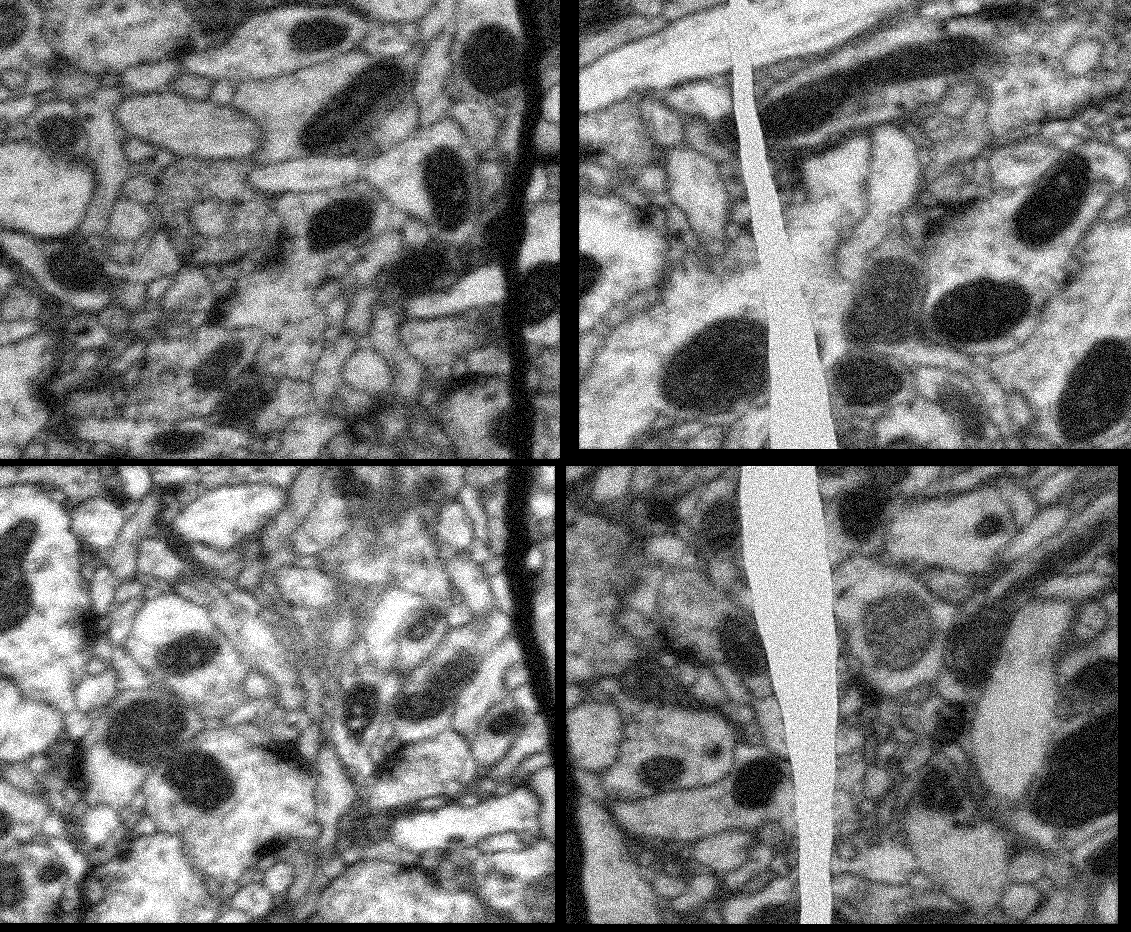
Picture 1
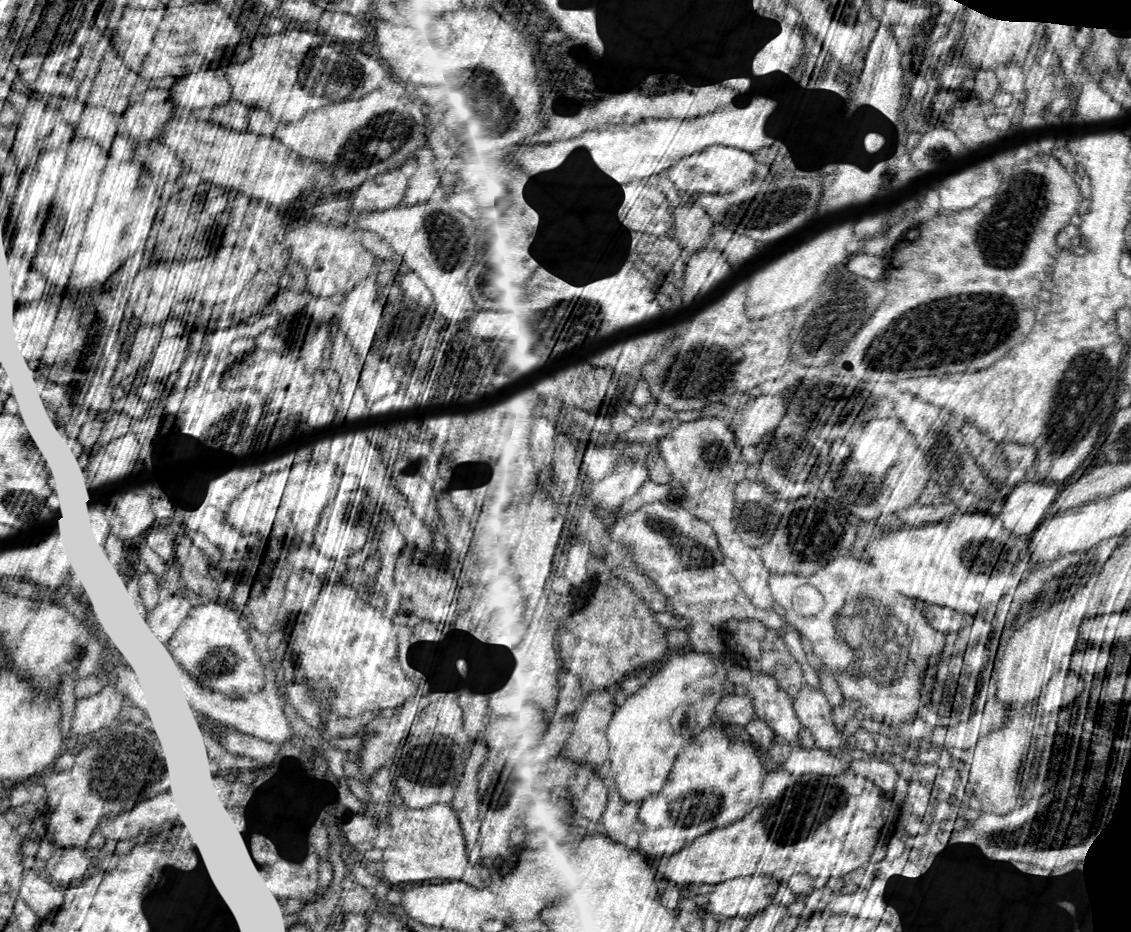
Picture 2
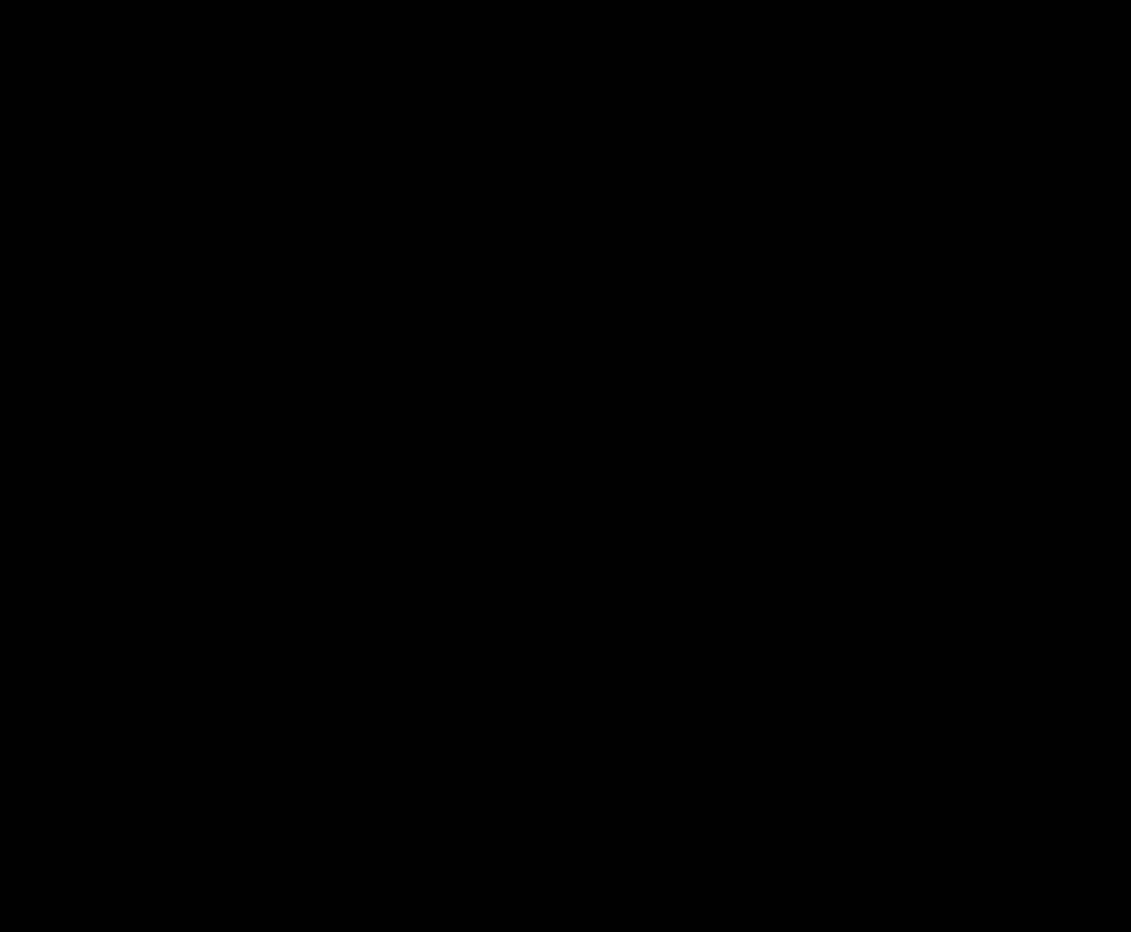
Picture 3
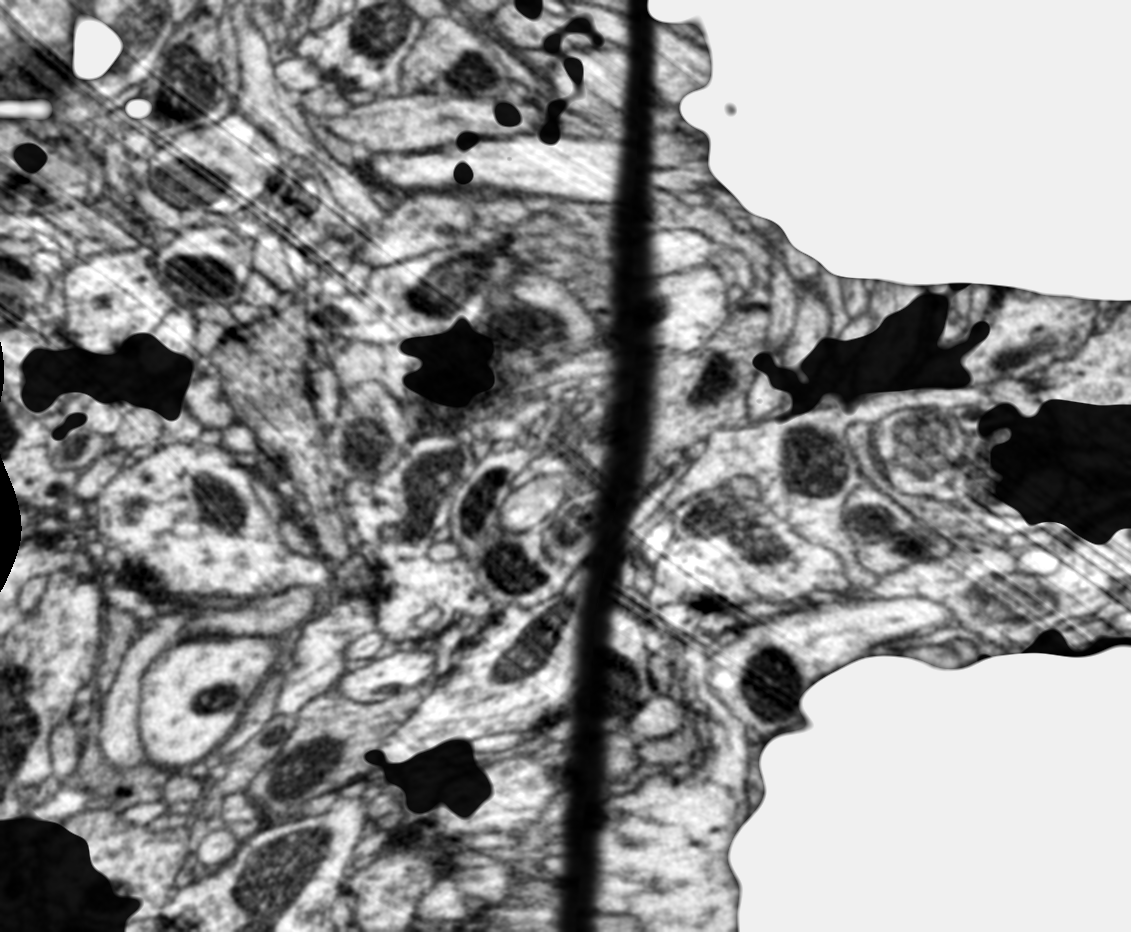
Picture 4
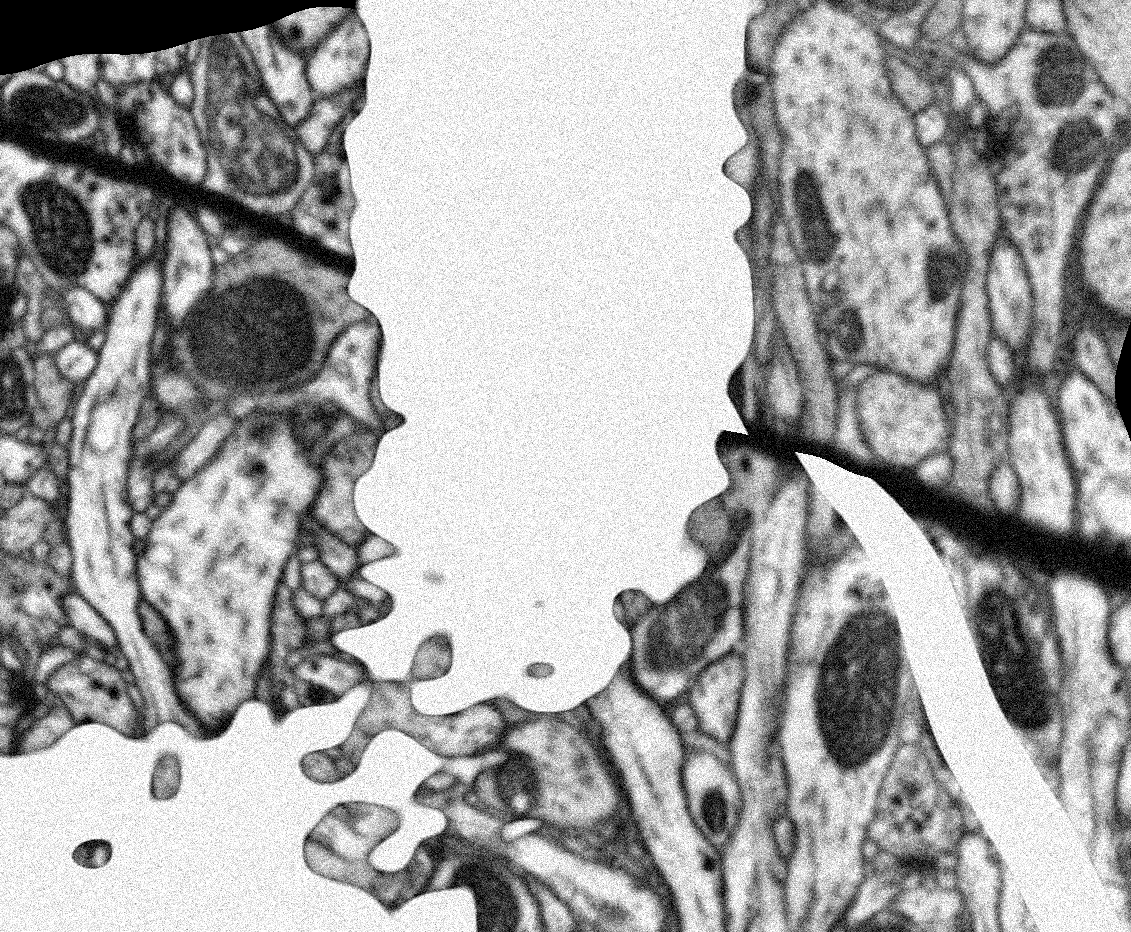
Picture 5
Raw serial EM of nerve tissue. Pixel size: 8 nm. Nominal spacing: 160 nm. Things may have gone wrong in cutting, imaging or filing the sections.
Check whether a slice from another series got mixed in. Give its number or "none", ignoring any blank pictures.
5

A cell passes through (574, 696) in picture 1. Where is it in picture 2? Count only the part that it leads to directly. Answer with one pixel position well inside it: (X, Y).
(589, 741)

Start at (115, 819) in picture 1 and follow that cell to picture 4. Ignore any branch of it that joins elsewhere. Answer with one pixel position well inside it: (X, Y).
(217, 848)

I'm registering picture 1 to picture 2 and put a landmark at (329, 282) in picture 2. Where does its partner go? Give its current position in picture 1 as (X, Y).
(318, 238)

